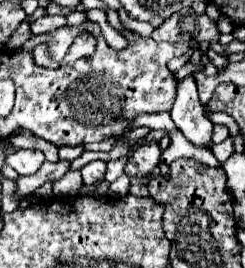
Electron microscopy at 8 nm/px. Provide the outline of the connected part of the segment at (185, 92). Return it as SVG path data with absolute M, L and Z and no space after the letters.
M186 76L178 82L176 102L170 110L170 116L178 130L196 146L212 146L212 130L214 124L204 114L204 106L200 104L196 82L192 76Z

